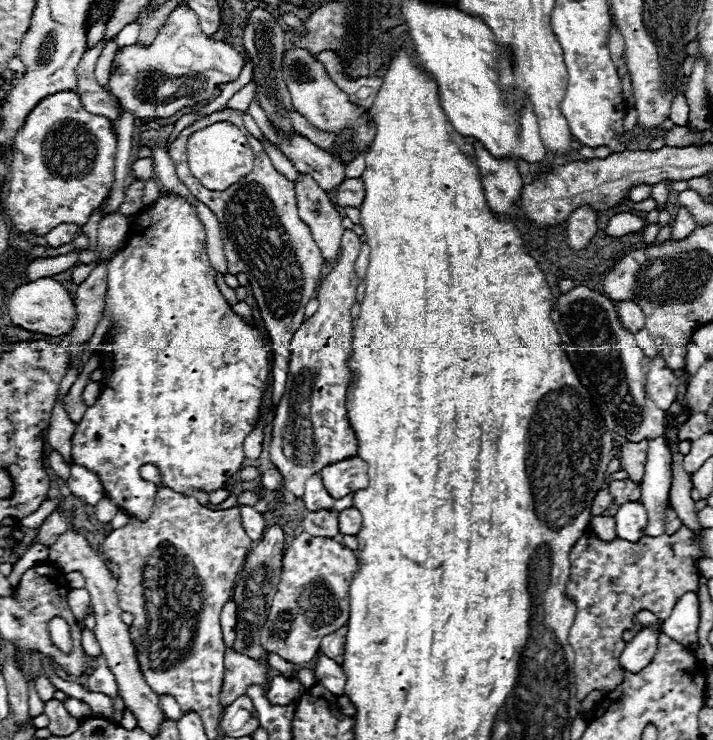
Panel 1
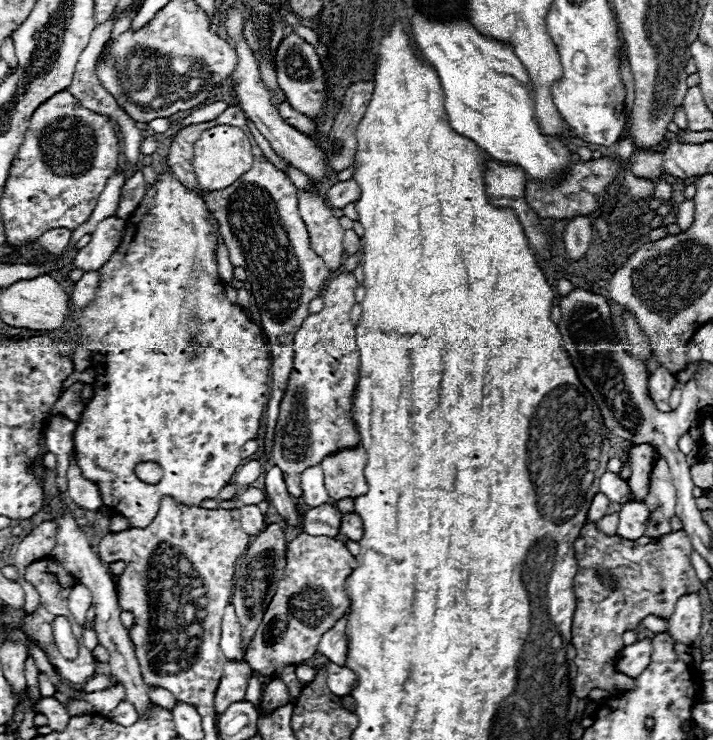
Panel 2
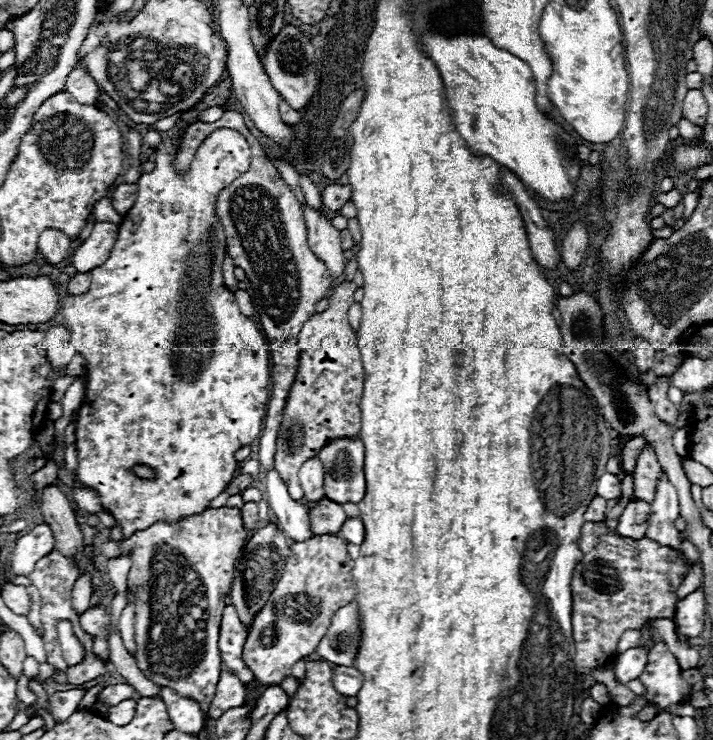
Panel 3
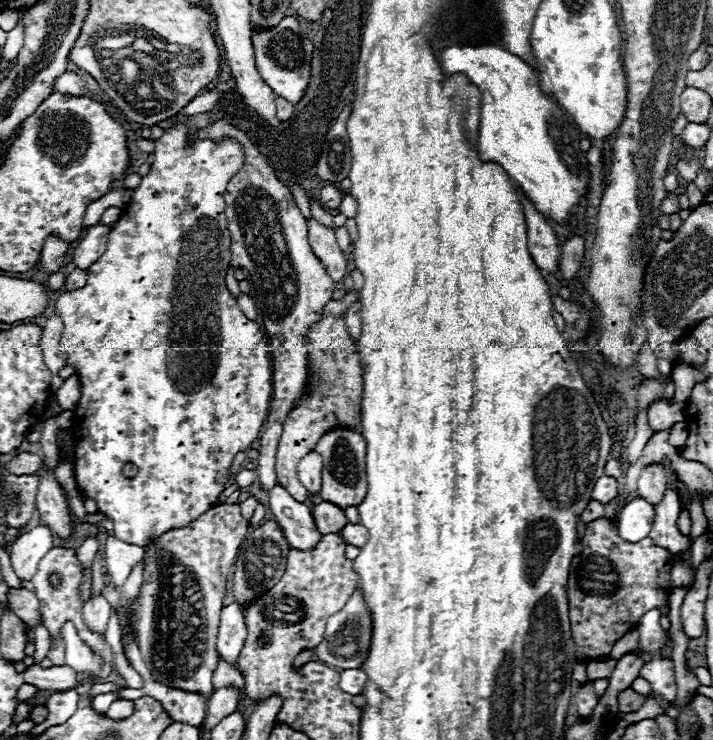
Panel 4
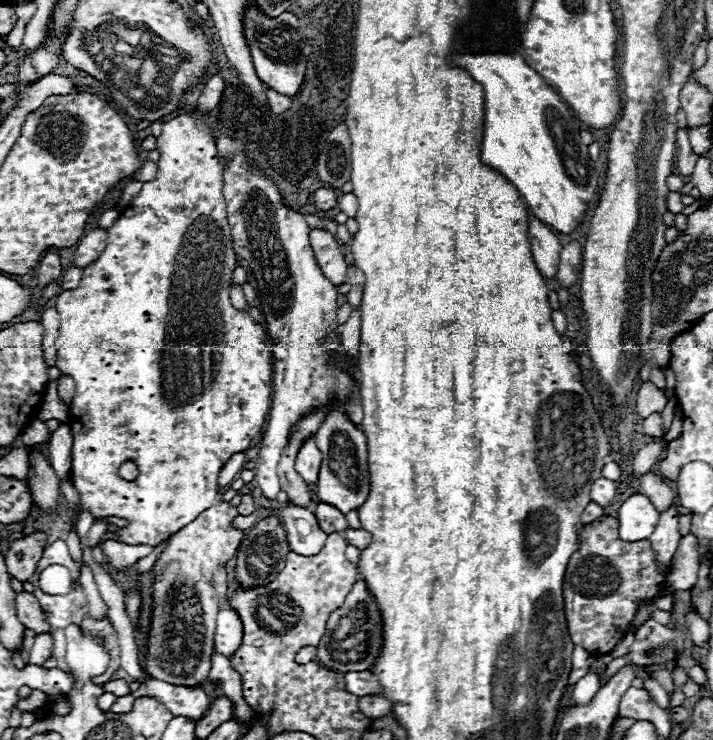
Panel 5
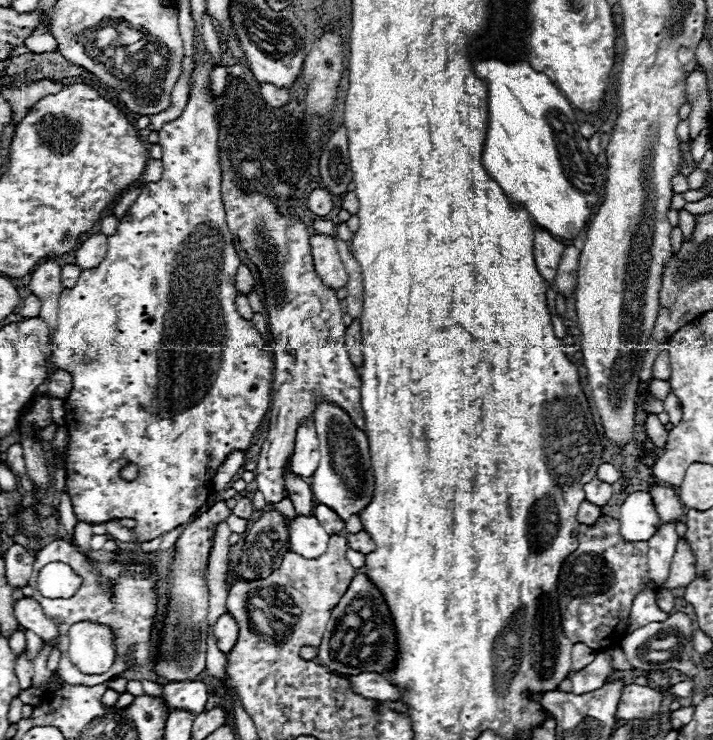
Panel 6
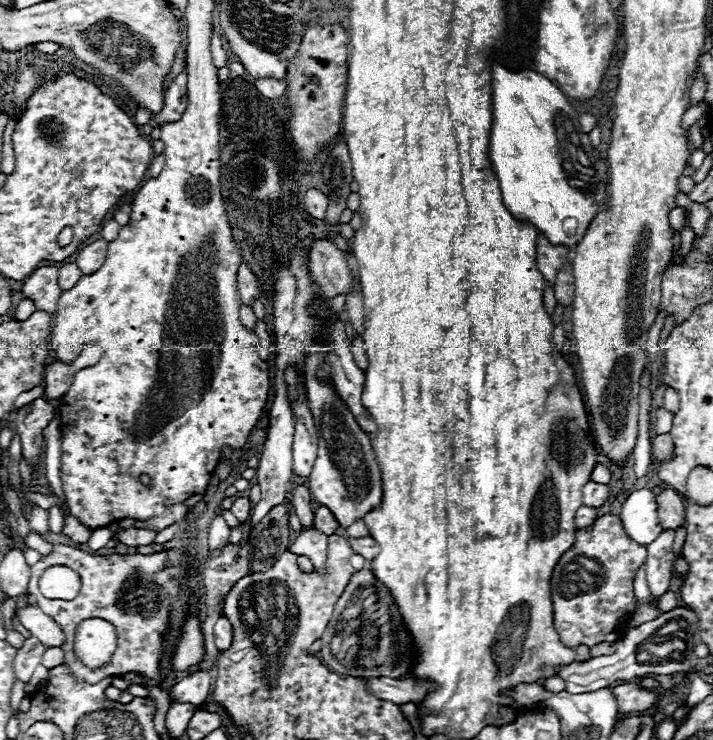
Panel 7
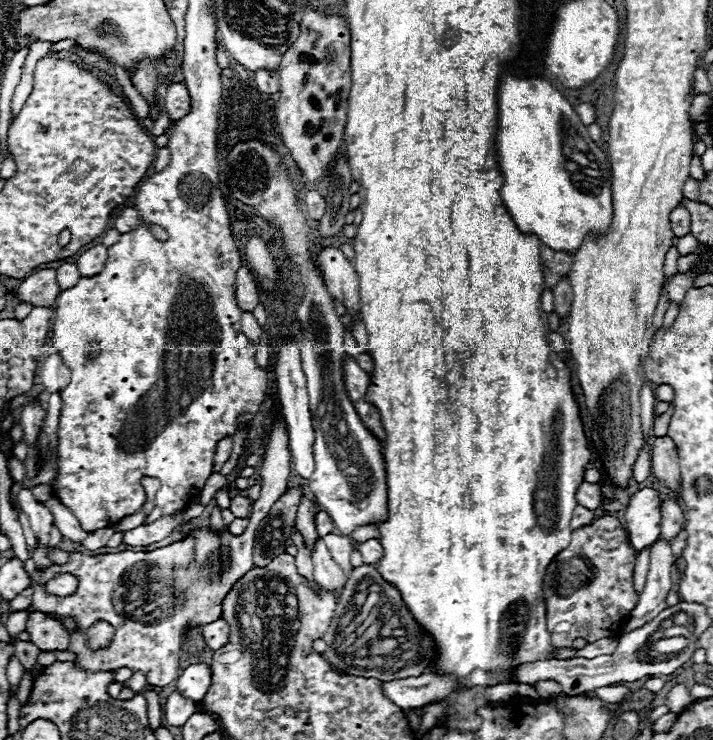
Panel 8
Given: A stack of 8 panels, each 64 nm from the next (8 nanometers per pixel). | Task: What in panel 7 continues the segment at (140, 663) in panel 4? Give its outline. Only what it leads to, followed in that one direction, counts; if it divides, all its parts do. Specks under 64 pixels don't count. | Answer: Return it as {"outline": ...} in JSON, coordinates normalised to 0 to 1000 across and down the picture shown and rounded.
{"outline":[[[278,903],[244,924],[238,943],[250,949],[266,949],[272,954],[283,954],[295,938],[295,927],[297,927],[297,914],[289,905]]]}

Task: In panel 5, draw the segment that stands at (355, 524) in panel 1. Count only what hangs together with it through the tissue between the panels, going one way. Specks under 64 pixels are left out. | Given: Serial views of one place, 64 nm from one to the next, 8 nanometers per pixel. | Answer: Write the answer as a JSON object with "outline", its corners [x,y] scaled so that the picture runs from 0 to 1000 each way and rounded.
{"outline":[[[485,714],[482,716],[482,727],[488,735],[499,738],[502,743],[513,743],[519,738],[519,722],[513,716],[494,716],[494,714]]]}

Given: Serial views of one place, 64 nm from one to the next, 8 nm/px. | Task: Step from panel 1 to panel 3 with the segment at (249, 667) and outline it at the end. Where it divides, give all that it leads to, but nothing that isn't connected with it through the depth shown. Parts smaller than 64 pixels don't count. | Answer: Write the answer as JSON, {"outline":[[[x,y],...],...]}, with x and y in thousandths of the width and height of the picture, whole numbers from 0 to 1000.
{"outline":[[[323,905],[311,908],[311,916],[303,927],[303,938],[295,949],[295,973],[306,973],[306,968],[311,968],[311,962],[339,954],[345,946],[345,927],[334,919],[334,914]]]}

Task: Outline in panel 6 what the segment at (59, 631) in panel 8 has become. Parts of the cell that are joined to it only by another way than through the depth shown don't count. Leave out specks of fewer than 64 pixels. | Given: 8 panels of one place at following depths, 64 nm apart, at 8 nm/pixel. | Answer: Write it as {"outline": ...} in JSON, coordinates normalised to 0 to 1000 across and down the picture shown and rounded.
{"outline":[[[31,808],[20,816],[20,832],[36,851],[45,851],[53,857],[62,868],[79,870],[81,865],[81,849],[79,843],[59,827],[56,816],[48,808]]]}

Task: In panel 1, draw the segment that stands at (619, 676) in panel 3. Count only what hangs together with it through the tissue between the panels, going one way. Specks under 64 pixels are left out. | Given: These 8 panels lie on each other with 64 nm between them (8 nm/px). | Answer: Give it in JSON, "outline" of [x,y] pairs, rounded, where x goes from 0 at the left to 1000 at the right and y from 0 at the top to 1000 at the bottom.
{"outline":[[[906,846],[886,862],[886,868],[878,870],[870,886],[872,903],[878,908],[898,908],[900,903],[906,903],[906,897],[912,897],[912,892],[920,884],[920,876],[923,876],[923,851]]]}

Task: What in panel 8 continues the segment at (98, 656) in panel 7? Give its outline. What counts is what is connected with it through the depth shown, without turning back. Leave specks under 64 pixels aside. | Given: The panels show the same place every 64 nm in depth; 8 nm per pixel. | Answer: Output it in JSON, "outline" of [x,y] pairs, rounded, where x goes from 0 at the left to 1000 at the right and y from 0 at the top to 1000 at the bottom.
{"outline":[[[137,841],[123,851],[123,865],[126,865],[126,876],[137,876],[137,873],[149,873],[157,862],[160,851],[154,843],[149,841]]]}

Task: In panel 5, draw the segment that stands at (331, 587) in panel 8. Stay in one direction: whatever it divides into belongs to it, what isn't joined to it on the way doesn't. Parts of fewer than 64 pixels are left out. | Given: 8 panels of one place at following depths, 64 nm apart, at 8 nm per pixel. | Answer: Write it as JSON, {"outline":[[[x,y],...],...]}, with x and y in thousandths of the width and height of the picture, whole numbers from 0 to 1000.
{"outline":[[[412,681],[390,692],[410,746],[418,746],[424,751],[443,751],[454,741],[460,722],[449,714],[440,692],[418,686]]]}

